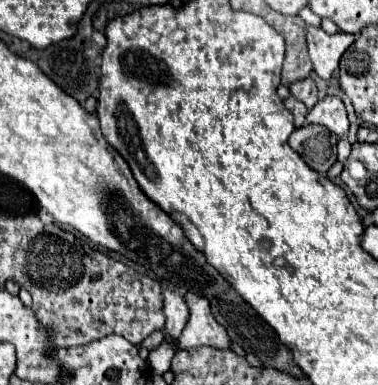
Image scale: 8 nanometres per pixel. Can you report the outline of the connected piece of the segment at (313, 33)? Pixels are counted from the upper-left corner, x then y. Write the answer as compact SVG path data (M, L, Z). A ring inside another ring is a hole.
M307 27L307 45L313 69L321 79L331 79L339 67L339 59L345 49L355 41L353 35L335 33L329 35L321 27Z

